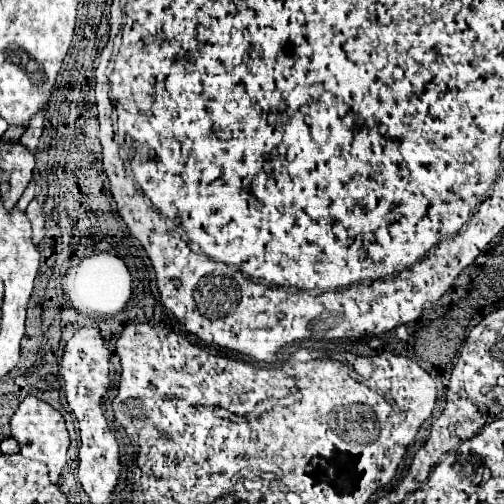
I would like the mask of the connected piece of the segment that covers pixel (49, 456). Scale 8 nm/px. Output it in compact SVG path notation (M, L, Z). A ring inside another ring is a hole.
M28 396L28 398L24 398L24 402L18 406L16 414L12 416L10 428L12 428L12 438L16 438L20 444L20 454L24 458L44 462L50 470L50 480L56 484L62 474L62 468L66 464L66 452L68 452L68 444L70 444L62 414L58 410L54 410L50 404L34 398L34 396Z

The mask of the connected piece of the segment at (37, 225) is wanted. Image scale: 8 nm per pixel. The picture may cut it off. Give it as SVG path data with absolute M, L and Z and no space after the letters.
M32 200L32 202L28 204L28 208L26 208L26 216L28 216L28 220L32 222L32 232L34 232L32 238L34 238L34 244L40 244L42 238L44 238L44 222L46 222L42 204L40 204L38 200Z

